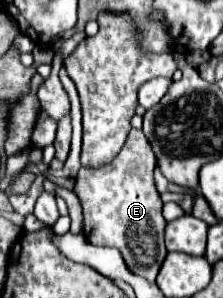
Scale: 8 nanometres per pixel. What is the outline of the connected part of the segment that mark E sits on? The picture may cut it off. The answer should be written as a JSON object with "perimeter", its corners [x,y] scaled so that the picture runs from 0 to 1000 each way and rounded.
{"perimeter":[[[592,433],[511,540],[448,567],[359,560],[332,628],[377,701],[377,789],[395,809],[413,822],[520,829],[583,909],[655,930],[664,943],[700,936],[753,849],[735,822],[744,742],[726,728],[717,648],[691,621],[691,560],[700,527],[664,466],[637,440]]]}

